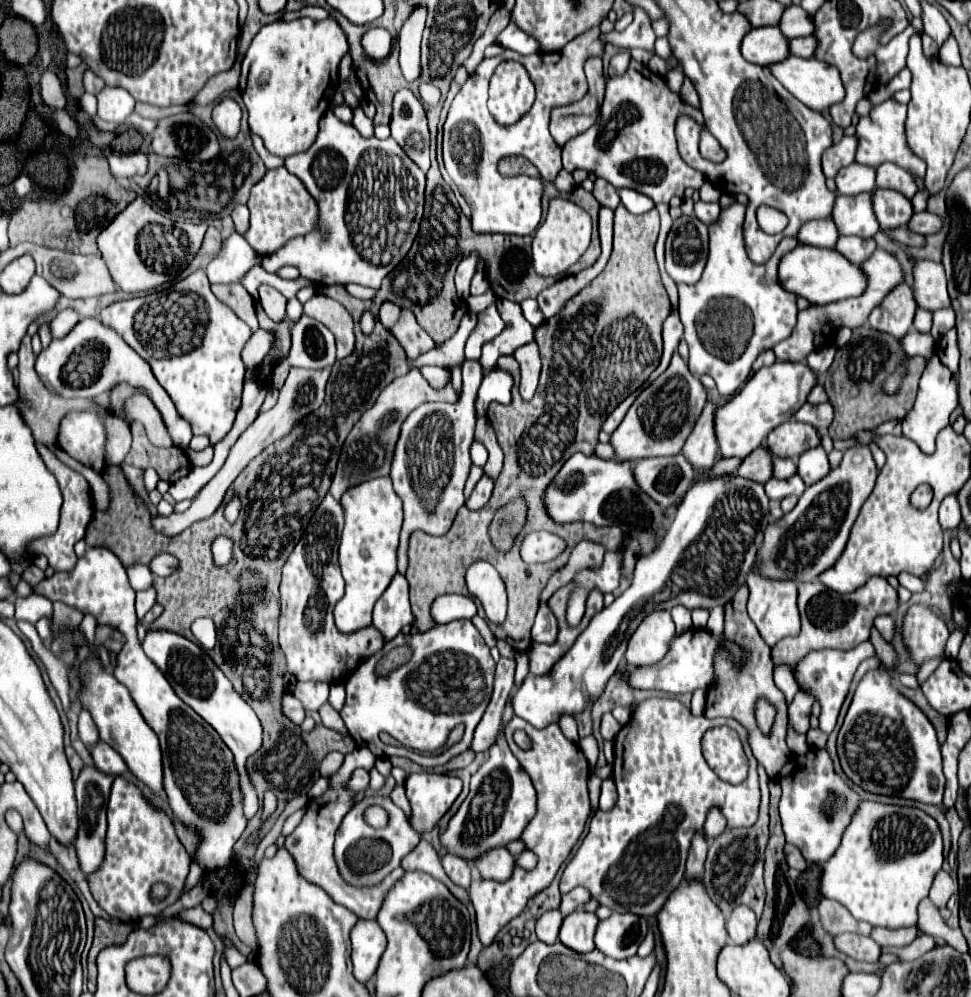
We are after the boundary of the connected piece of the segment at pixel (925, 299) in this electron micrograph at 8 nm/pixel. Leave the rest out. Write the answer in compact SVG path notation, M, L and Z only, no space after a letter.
M921 259L913 265L913 299L917 307L937 311L951 307L947 293L947 279L941 263Z

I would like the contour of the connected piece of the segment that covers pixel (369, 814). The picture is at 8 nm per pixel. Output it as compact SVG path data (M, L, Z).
M367 807L365 811L365 821L371 825L371 827L385 827L387 825L387 815L383 813L381 807Z

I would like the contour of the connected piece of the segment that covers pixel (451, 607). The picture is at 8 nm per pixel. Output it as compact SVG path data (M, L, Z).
M441 595L431 607L433 619L441 623L449 623L455 619L471 619L477 613L477 607L471 597L465 595Z

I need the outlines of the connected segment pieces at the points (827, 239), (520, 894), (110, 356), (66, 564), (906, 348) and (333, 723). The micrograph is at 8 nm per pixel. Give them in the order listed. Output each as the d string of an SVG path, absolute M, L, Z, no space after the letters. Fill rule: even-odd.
M825 219L825 221L809 221L809 223L803 223L799 233L797 233L797 241L801 245L813 245L813 247L835 247L839 239L839 233L835 231L835 225L831 223L831 219Z
M513 717L505 727L505 739L509 743L511 753L517 757L521 767L527 771L527 775L531 777L533 787L537 791L537 813L529 821L529 825L523 829L523 835L519 837L525 843L525 849L529 849L537 855L537 865L531 871L515 869L507 881L475 879L471 883L469 895L475 905L477 931L479 931L479 939L483 945L491 945L495 935L513 917L517 917L525 909L527 901L551 885L561 863L569 857L573 845L577 843L579 835L583 833L585 821L591 813L589 793L587 793L587 777L589 777L587 759L581 753L579 745L569 741L561 733L559 725L551 723L545 729L535 729L527 721ZM515 729L523 729L531 737L533 747L529 751L523 751L515 745L515 741L513 741Z
M95 317L81 319L65 337L53 339L49 343L49 347L39 353L35 369L37 369L39 379L45 383L45 387L49 391L53 391L61 397L67 397L67 399L71 399L71 397L93 399L99 393L111 391L111 387L115 387L119 383L127 383L133 389L141 387L145 391L145 395L159 409L163 423L167 427L167 433L177 447L185 449L193 437L191 425L179 417L179 413L175 411L175 405L171 403L171 397L155 379L149 363L133 347L129 347L117 331L103 325Z
M37 443L37 451L41 455L41 459L45 461L47 469L57 477L57 483L61 487L61 495L63 495L63 507L61 507L61 521L59 521L59 527L53 535L47 535L43 539L35 539L31 541L31 545L27 547L29 553L31 553L31 559L35 559L37 555L45 555L49 559L49 565L53 567L53 571L71 571L75 567L75 561L77 561L77 555L73 551L73 545L85 537L85 529L89 525L89 521L93 519L93 499L91 499L91 489L89 489L89 483L83 481L83 477L69 469L67 465L63 465L45 445Z
M911 329L905 337L901 337L901 349L903 349L903 355L909 359L909 357L915 357L915 355L923 355L925 359L931 357L931 333L919 333L915 329Z
M325 703L325 705L319 709L319 715L321 715L323 725L327 725L327 727L331 727L331 729L335 729L335 731L341 731L343 735L347 735L347 729L345 729L339 713L337 713L335 709L331 709L329 703Z

